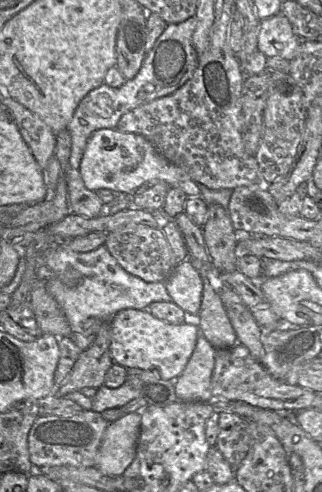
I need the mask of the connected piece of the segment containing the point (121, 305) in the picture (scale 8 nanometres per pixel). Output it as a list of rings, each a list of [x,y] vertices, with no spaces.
[[[62,244],[54,246],[45,256],[45,264],[56,274],[73,267],[83,275],[82,282],[75,288],[68,288],[60,279],[46,280],[48,293],[56,300],[63,311],[72,332],[80,332],[93,320],[109,321],[122,310],[148,310],[154,302],[171,302],[165,282],[146,282],[128,273],[111,255],[106,245],[90,252],[75,252]]]

